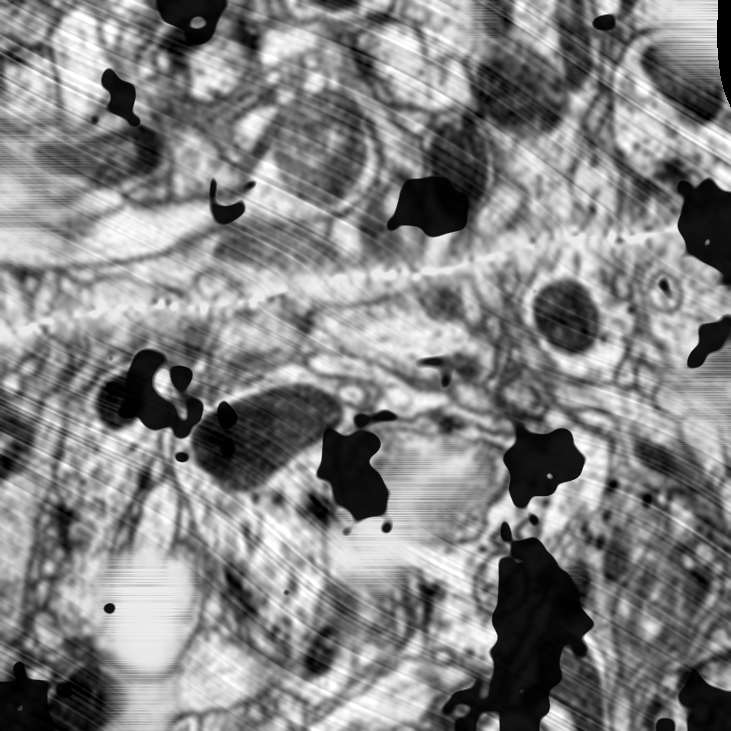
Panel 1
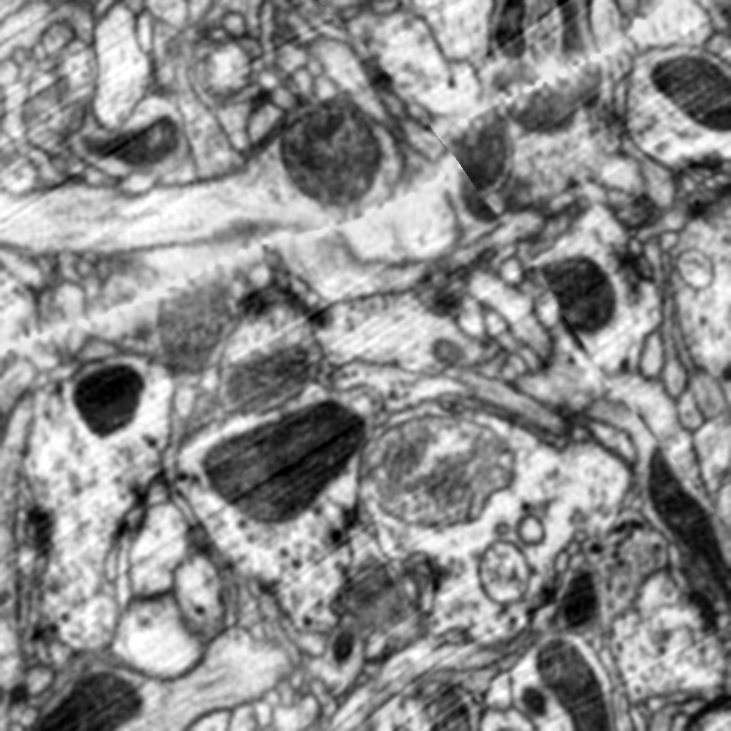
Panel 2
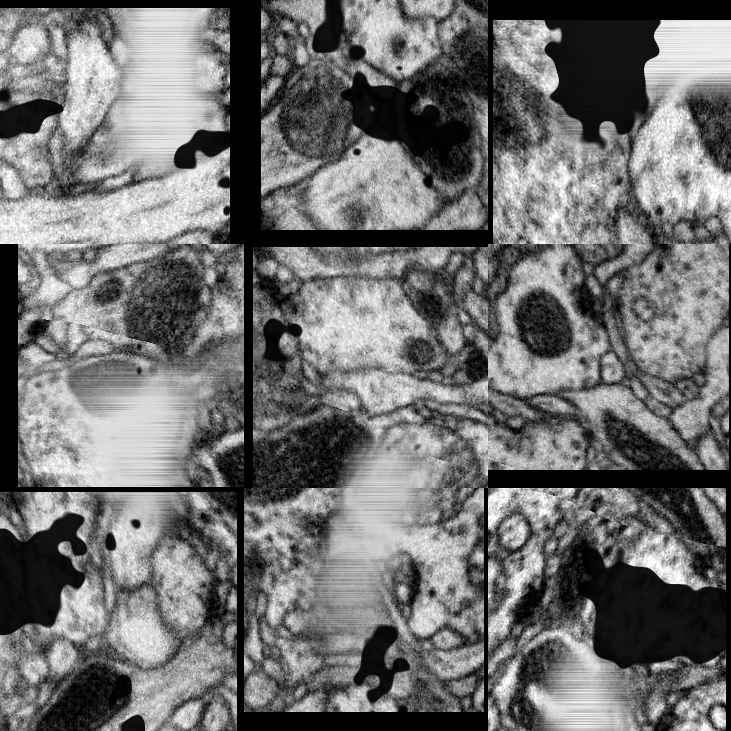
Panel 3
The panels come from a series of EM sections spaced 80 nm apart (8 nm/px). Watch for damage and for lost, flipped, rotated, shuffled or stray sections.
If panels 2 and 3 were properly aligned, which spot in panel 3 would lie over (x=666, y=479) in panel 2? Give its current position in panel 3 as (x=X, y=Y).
(x=629, y=431)

